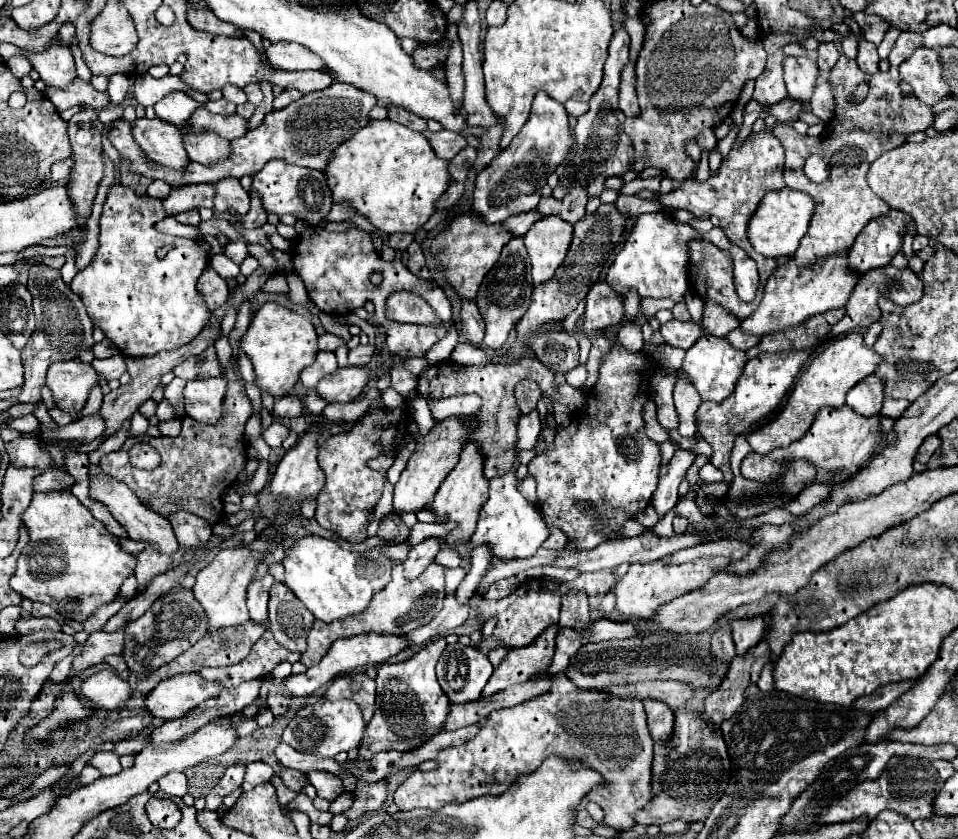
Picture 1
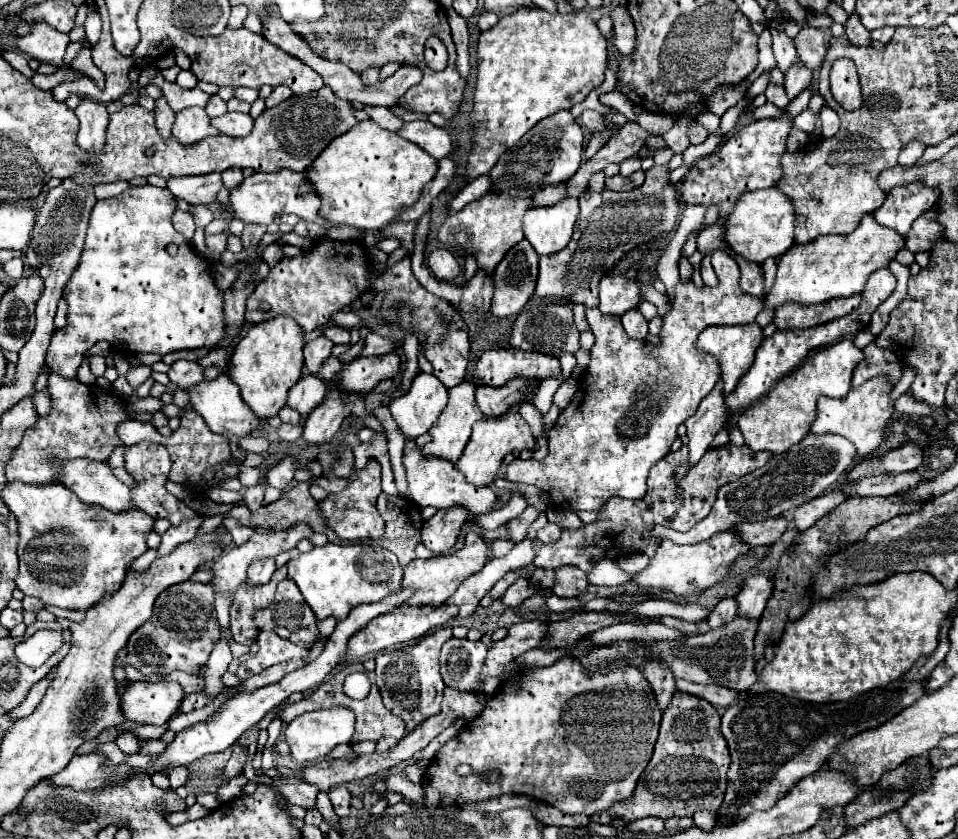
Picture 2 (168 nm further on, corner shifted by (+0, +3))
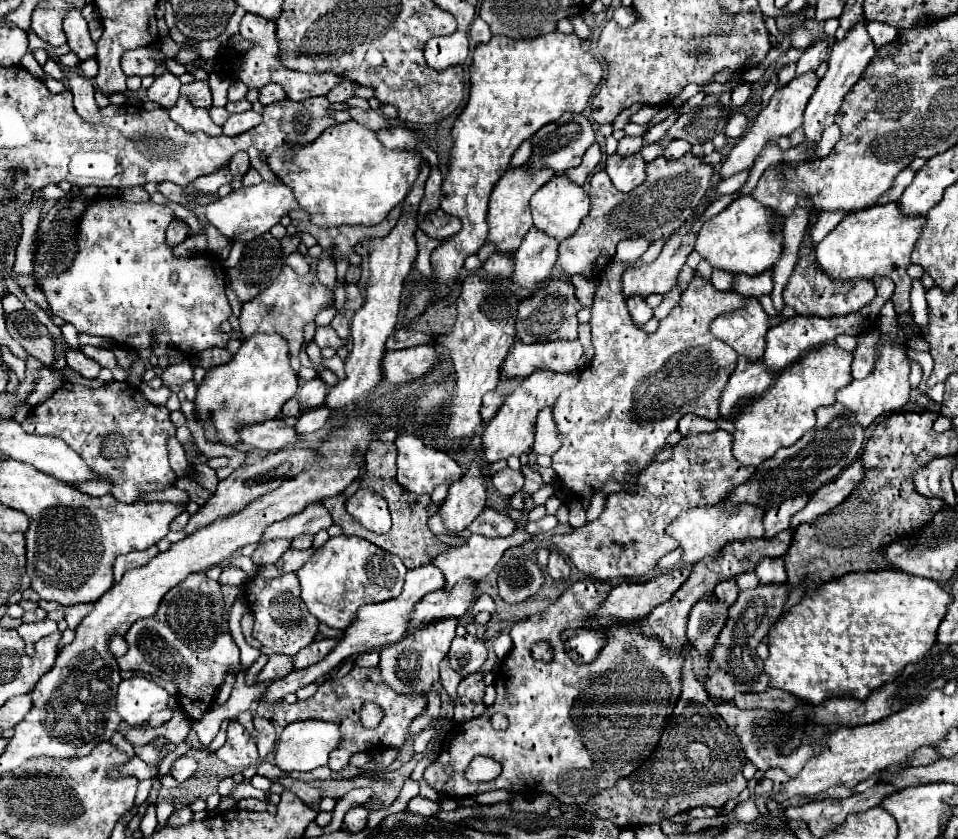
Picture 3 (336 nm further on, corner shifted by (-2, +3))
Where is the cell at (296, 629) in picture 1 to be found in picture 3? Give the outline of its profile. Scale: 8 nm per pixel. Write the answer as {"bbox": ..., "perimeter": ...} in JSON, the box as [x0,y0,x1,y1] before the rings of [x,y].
{"bbox":[246,574,318,656],"perimeter":[[[284,574],[282,578],[274,580],[254,578],[246,588],[246,598],[250,612],[256,618],[252,636],[262,646],[272,648],[276,654],[294,656],[298,650],[314,642],[314,636],[318,632],[318,620],[308,612],[306,604],[300,598],[300,582],[296,574]]]}

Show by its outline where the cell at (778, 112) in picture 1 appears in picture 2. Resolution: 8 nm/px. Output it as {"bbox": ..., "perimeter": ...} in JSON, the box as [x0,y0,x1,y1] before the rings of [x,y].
{"bbox":[784,64,812,100],"perimeter":[[[792,64],[784,74],[784,88],[790,100],[794,100],[812,82],[812,70],[804,64]]]}

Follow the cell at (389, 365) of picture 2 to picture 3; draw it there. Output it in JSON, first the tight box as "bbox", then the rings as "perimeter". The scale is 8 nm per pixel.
{"bbox":[382,346,440,384],"perimeter":[[[414,346],[406,350],[390,350],[382,360],[382,376],[390,384],[404,384],[426,374],[428,366],[438,362],[440,356],[432,346]]]}

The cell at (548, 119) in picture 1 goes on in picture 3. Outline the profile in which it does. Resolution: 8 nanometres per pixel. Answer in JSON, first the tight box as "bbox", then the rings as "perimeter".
{"bbox":[526,112,594,174],"perimeter":[[[566,112],[562,114],[562,118],[542,126],[542,130],[538,130],[530,140],[532,140],[532,154],[530,154],[530,160],[526,162],[528,170],[538,172],[542,168],[552,168],[554,172],[562,174],[564,170],[574,168],[582,162],[584,152],[594,144],[594,130],[584,114]]]}

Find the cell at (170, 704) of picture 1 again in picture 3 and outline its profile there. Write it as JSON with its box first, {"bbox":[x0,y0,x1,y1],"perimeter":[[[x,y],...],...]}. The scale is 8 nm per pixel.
{"bbox":[118,676,170,726],"perimeter":[[[136,676],[130,680],[122,680],[118,686],[118,714],[130,726],[144,726],[154,712],[160,712],[168,706],[170,694],[146,680],[144,676]]]}

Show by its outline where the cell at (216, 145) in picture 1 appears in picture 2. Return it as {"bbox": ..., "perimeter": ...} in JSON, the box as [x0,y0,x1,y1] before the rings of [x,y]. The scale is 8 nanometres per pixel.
{"bbox":[172,108,218,144],"perimeter":[[[188,108],[188,110],[176,112],[172,134],[182,144],[196,144],[200,138],[216,136],[218,130],[210,124],[210,118],[204,112],[204,108]]]}

